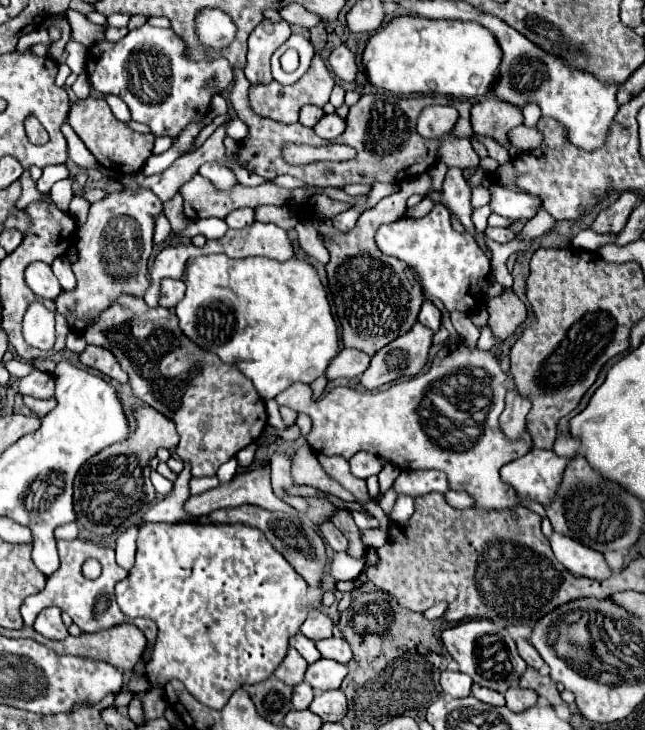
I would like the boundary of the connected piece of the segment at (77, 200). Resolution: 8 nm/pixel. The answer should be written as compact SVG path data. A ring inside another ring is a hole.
M74 196L69 205L69 214L81 225L88 217L90 203L79 196Z

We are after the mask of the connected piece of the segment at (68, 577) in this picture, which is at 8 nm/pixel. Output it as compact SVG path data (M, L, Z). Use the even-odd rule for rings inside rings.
M71 539L71 541L57 541L57 549L59 549L59 557L61 557L61 567L47 577L47 585L41 593L37 595L29 595L23 605L21 605L21 615L23 615L23 621L25 625L33 625L35 617L39 615L39 611L43 611L45 607L49 605L59 605L61 611L69 613L71 619L79 625L81 631L85 633L95 633L95 631L101 631L101 629L109 629L113 625L119 625L119 623L133 623L137 625L145 637L147 637L147 643L149 643L149 651L143 653L143 661L147 663L149 661L149 655L151 655L151 649L155 645L155 637L157 637L157 625L153 621L147 621L147 619L129 619L121 613L117 601L115 601L115 585L119 579L125 579L127 577L127 571L121 569L115 561L115 551L111 547L99 547L95 545L93 541L85 541L85 539ZM87 559L97 559L103 567L101 575L97 579L85 579L83 573L81 573L81 565L87 561Z

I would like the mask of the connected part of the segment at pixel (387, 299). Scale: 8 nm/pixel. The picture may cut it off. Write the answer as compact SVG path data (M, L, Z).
M427 173L407 179L402 182L399 193L381 199L373 209L365 211L359 217L355 229L349 233L337 231L331 219L325 217L313 219L313 225L321 235L331 235L331 239L325 243L331 253L331 259L327 263L327 277L329 277L329 289L333 293L335 309L343 327L341 337L345 347L365 351L367 355L373 357L379 349L389 345L393 339L405 335L417 321L419 307L423 303L421 287L413 279L409 267L403 261L379 251L379 247L375 245L375 231L383 223L399 219L407 211L405 199L413 193L425 195L429 189L431 189L431 179Z

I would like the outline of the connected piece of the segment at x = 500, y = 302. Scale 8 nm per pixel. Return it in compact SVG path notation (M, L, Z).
M503 291L501 295L489 299L487 309L489 309L489 325L501 341L505 341L527 317L523 301L513 291Z

